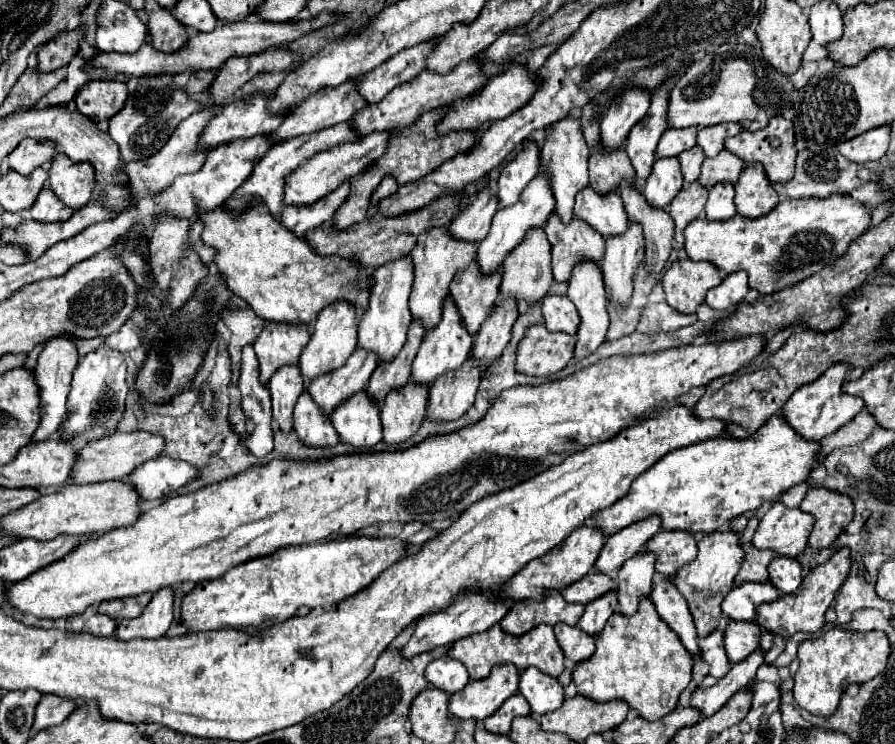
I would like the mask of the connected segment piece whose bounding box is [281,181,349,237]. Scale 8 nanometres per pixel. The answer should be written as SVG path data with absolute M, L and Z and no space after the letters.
M345 181L333 193L325 195L323 199L319 199L319 203L313 203L309 207L301 207L301 209L283 207L281 223L297 237L303 237L309 229L315 229L315 227L329 223L331 215L335 215L335 211L341 207L343 199L347 199L347 191L349 191L347 183L349 181Z

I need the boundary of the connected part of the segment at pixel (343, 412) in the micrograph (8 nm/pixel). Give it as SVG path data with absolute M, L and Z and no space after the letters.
M359 391L355 399L347 399L347 403L331 415L331 421L341 437L341 443L349 443L353 447L373 447L383 439L379 407L367 399L367 391Z

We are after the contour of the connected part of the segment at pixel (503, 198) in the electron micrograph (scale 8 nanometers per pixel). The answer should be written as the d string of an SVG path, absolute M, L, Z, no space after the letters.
M533 139L523 141L523 147L515 151L503 165L499 175L499 201L503 207L519 201L521 191L539 173L539 145Z

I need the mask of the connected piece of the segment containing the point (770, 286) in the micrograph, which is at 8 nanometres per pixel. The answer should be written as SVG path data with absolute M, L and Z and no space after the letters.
M831 195L827 199L785 199L771 213L759 219L747 219L743 215L735 215L727 221L695 219L695 223L687 225L683 237L689 259L709 261L727 275L743 269L749 275L749 287L759 291L761 295L769 295L807 279L823 267L831 267L847 251L849 243L853 243L861 233L865 233L867 223L869 213L865 205L847 195Z

